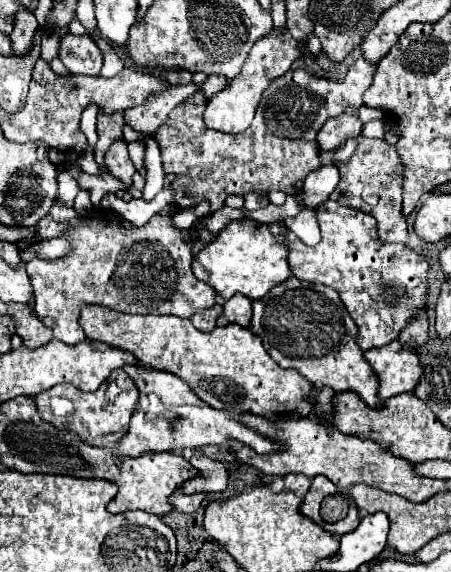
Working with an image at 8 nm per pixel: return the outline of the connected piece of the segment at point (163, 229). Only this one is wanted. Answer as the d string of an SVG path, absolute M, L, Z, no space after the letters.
M53 204L49 212L55 222L69 222L71 228L65 230L65 238L69 238L73 250L59 260L31 260L27 262L27 274L35 294L35 312L53 330L53 336L65 344L83 342L83 330L79 326L79 306L85 304L101 304L119 312L129 314L173 314L179 318L191 318L197 310L211 308L215 304L215 290L205 286L205 282L193 278L191 260L193 260L193 242L189 242L189 230L179 230L173 226L171 216L155 214L151 222L141 228L129 226L125 220L107 220L103 216L79 216L75 210L61 208Z

